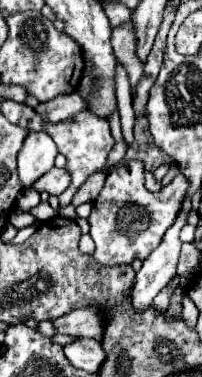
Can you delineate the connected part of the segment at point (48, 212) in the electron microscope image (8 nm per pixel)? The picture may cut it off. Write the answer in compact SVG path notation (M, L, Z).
M40 202L40 204L33 208L29 213L40 222L51 220L57 215L57 211L54 210L48 202Z

